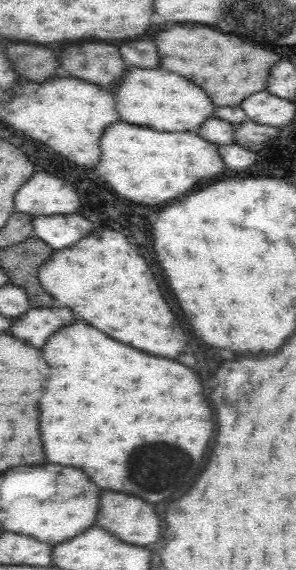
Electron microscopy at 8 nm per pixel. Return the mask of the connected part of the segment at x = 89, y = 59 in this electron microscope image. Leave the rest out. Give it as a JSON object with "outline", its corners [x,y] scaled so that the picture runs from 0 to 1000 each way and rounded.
{"outline":[[[247,79],[213,89],[193,89],[193,100],[213,125],[226,125],[247,135],[287,139],[291,144],[328,146],[351,156],[375,156],[368,149],[395,142],[416,125],[409,96],[382,79]]]}

